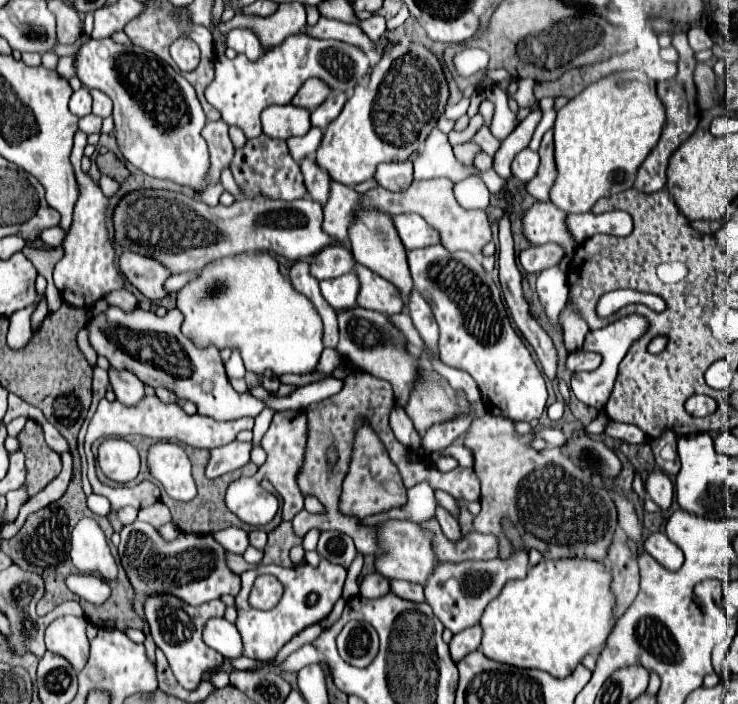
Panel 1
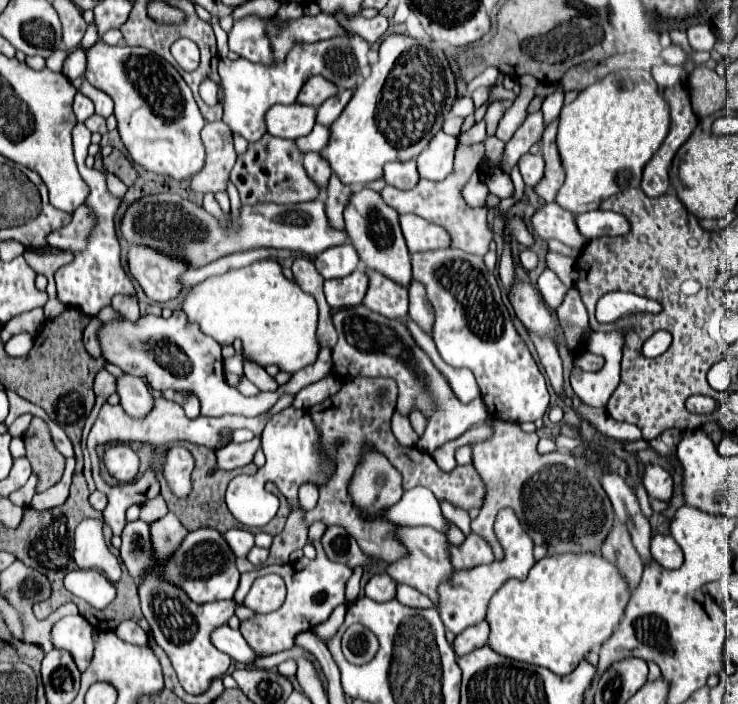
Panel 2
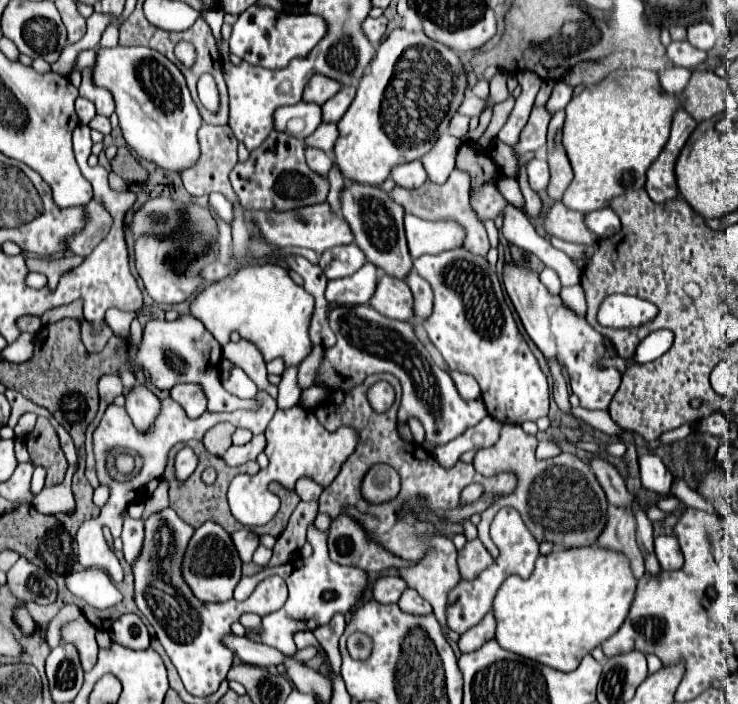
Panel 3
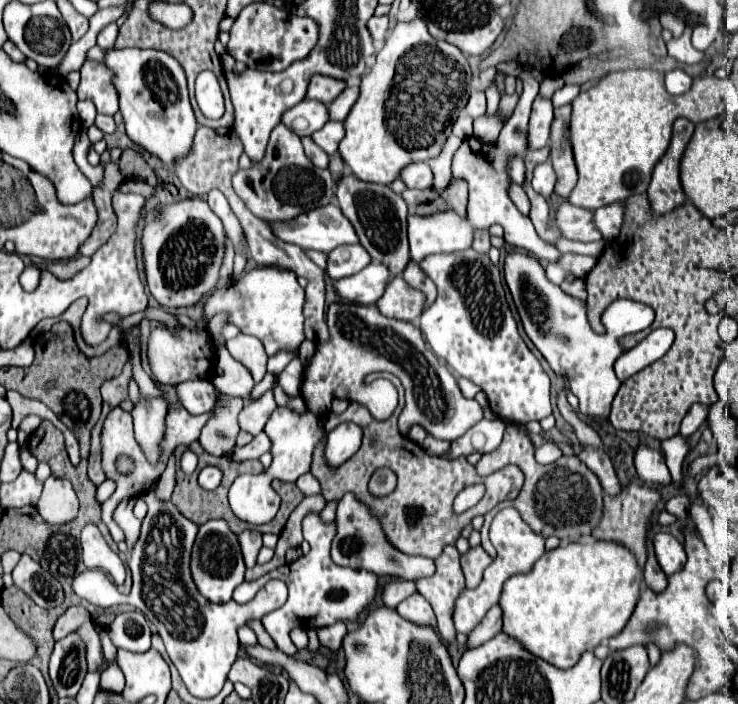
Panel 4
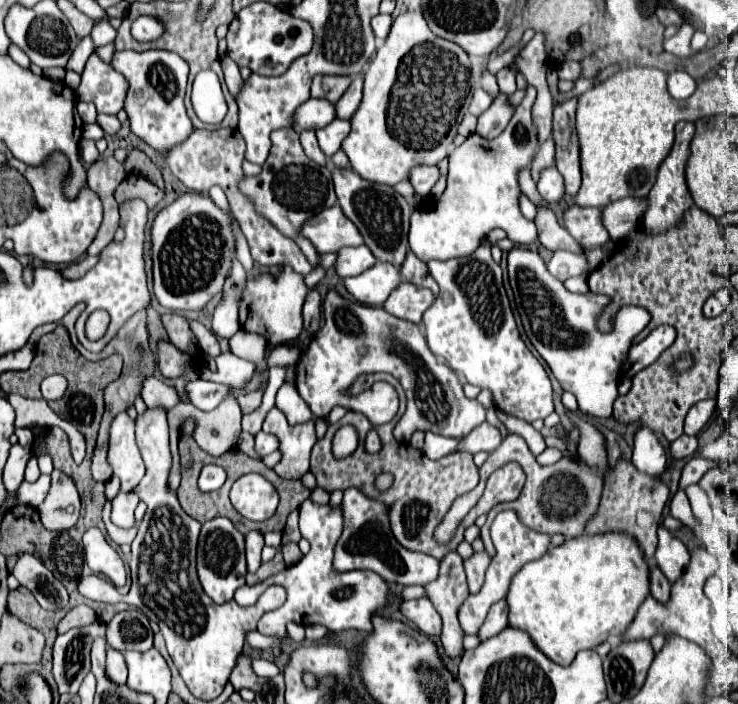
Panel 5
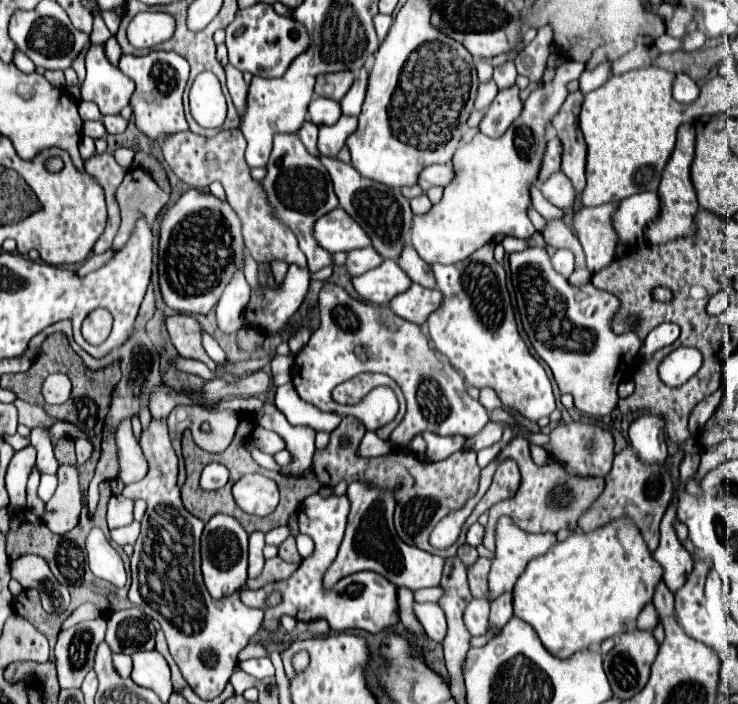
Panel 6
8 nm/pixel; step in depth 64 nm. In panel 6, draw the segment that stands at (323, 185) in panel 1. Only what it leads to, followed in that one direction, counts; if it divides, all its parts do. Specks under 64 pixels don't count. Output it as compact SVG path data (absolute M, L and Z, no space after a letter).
M304 122L304 124L302 124L302 128L298 130L298 136L300 136L302 144L306 146L306 150L308 150L308 152L310 152L312 156L320 158L320 152L318 152L318 148L316 148L316 138L318 138L318 126L314 126L314 124L308 124L308 122Z

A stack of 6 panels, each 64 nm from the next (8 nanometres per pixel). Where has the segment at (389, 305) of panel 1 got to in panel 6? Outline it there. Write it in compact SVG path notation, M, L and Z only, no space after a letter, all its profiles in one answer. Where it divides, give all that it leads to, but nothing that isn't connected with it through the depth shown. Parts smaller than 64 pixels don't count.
M488 242L472 256L456 264L432 264L432 272L444 300L438 290L412 284L406 292L392 298L390 310L408 322L426 322L434 350L446 356L470 386L492 388L504 406L516 410L526 420L536 422L556 410L552 384L542 364L528 352L528 346L518 334L514 310L506 290L506 272L502 264L494 260L492 252L494 242Z

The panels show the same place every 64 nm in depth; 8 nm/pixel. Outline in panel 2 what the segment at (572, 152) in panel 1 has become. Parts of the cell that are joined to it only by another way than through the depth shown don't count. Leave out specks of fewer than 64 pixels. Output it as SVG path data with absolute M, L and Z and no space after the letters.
M618 70L582 90L574 102L562 108L558 118L556 144L566 178L556 192L556 204L560 204L564 210L570 210L572 214L582 214L596 210L600 200L606 200L612 194L618 194L626 188L638 188L644 164L668 134L668 120L668 104L660 96L652 74L646 70Z

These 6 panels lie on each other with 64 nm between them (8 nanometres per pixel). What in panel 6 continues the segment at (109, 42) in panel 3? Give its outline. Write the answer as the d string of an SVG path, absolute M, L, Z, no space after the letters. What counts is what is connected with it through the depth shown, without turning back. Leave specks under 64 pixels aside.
M94 16L94 30L90 34L92 44L106 44L106 40L112 36L112 32L106 28L104 20L100 16Z

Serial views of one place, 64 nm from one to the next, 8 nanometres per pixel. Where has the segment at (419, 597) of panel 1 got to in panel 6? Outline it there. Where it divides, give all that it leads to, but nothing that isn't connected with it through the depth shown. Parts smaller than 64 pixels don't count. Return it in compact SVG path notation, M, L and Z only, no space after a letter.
M414 602L414 612L416 612L416 618L418 622L422 624L424 632L436 640L436 642L442 642L444 640L444 632L446 632L446 624L444 624L444 612L440 612L440 606L434 604L434 602Z

